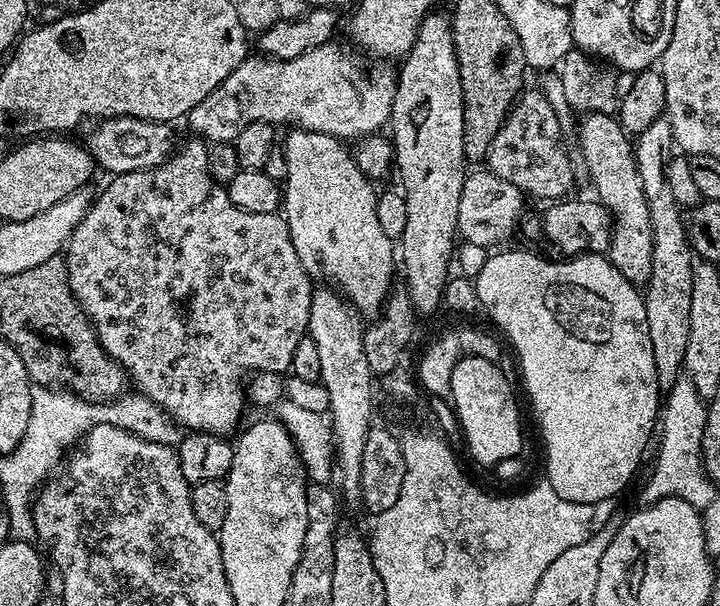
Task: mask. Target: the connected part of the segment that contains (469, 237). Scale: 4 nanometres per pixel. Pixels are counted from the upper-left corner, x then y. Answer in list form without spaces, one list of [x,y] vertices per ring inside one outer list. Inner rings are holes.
[[[489,170],[482,172],[469,171],[464,178],[462,198],[458,198],[458,226],[456,231],[459,239],[465,244],[473,244],[479,248],[491,249],[492,244],[500,244],[513,231],[517,231],[525,211],[525,193],[518,186],[506,182]]]

